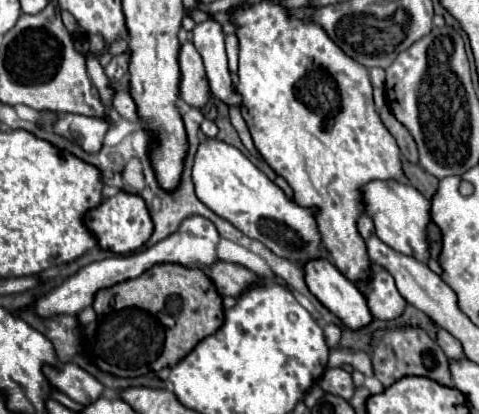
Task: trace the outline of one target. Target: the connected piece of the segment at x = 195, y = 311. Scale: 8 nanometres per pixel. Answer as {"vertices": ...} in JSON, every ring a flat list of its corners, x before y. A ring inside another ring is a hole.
{"vertices":[[158,264,146,270,140,278,124,280,116,286,98,290,92,308,96,312,96,320,86,324,82,330,82,352,96,368,120,378,138,378,148,372,158,372,166,366,178,364,202,338,214,334,224,322,222,300,212,280,202,270,188,270,180,264],[160,312,170,314,176,320,174,328,164,328,158,322]]}

